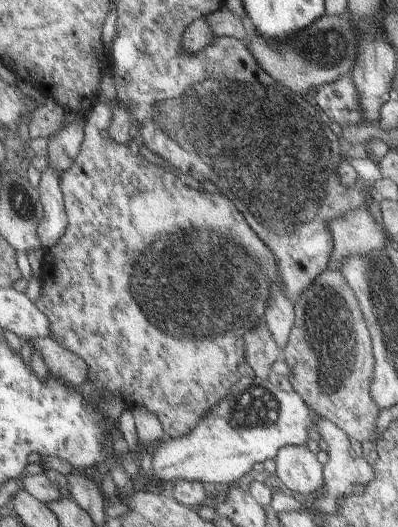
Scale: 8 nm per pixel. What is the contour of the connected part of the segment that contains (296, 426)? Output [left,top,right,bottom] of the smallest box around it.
[137,376,321,494]

